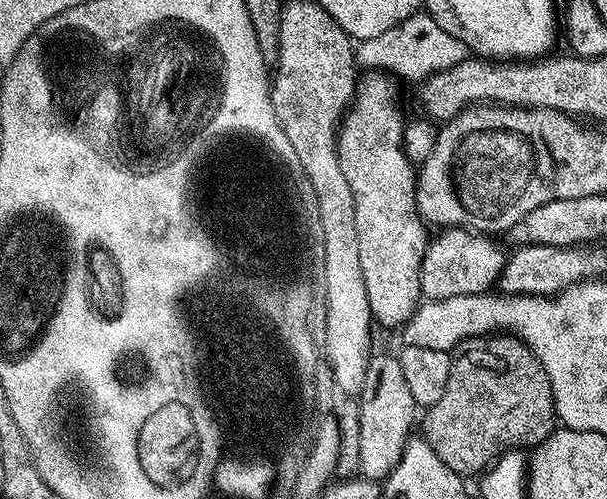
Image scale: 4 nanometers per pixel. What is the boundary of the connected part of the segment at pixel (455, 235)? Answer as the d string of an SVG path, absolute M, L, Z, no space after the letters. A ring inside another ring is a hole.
M447 228L430 239L419 269L419 289L424 299L436 302L449 296L486 294L498 283L508 255L494 237L467 228Z

